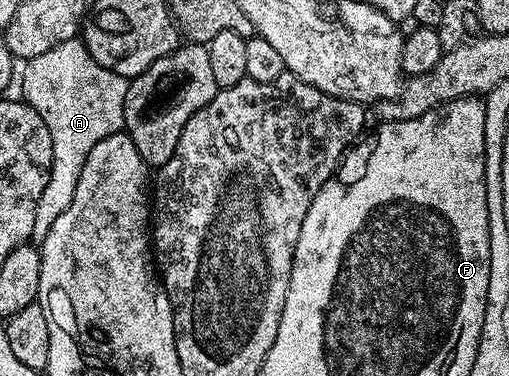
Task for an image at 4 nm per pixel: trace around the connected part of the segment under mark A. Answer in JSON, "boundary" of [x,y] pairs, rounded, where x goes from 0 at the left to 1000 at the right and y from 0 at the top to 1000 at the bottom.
{"boundary":[[[157,104],[114,114],[114,125],[98,125],[98,136],[83,146],[53,154],[49,173],[55,176],[47,197],[35,205],[35,226],[39,215],[39,237],[47,245],[43,263],[83,306],[83,327],[90,327],[106,380],[98,476],[90,476],[90,497],[71,532],[61,638],[77,646],[90,636],[106,582],[138,551],[169,412],[177,412],[200,370],[244,343],[244,266],[255,215],[193,170]]]}

